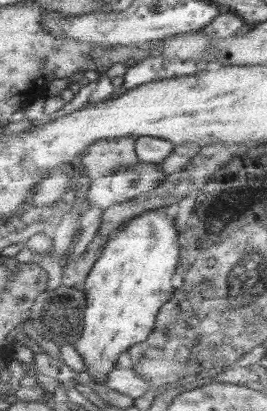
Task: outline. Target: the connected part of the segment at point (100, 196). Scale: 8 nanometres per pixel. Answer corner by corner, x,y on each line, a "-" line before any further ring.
140,161
135,167
118,171
99,179
89,185
85,200
100,209
128,201
158,187
164,176
159,164

